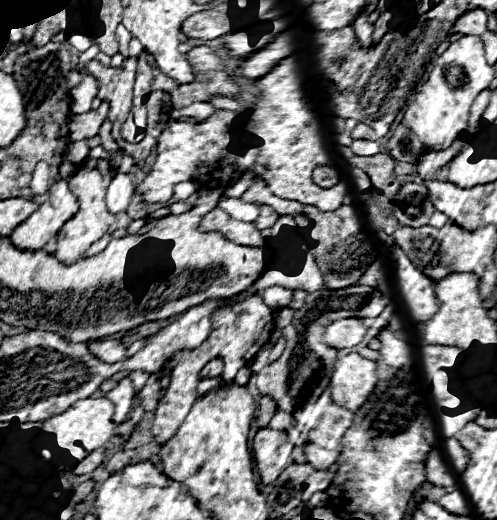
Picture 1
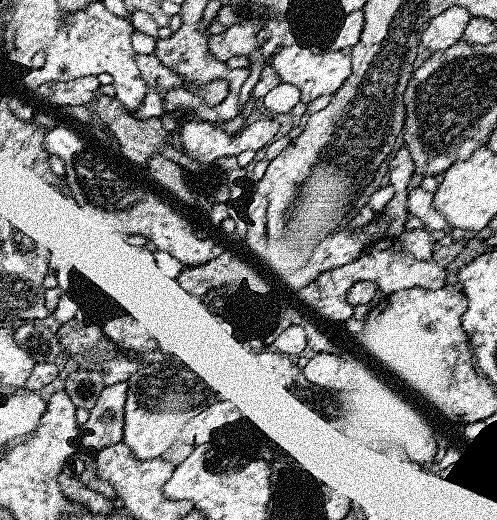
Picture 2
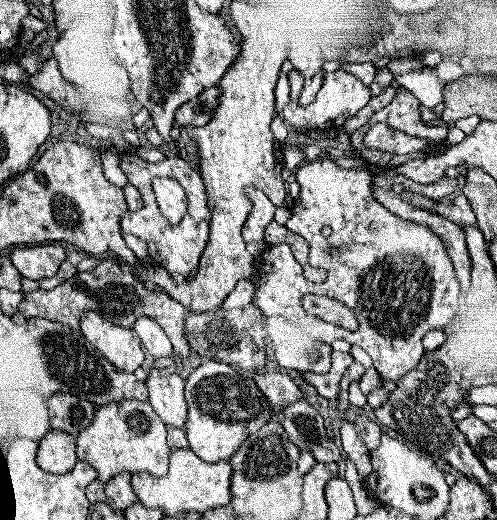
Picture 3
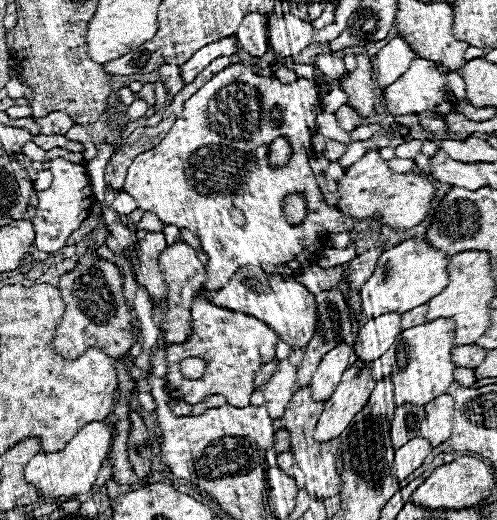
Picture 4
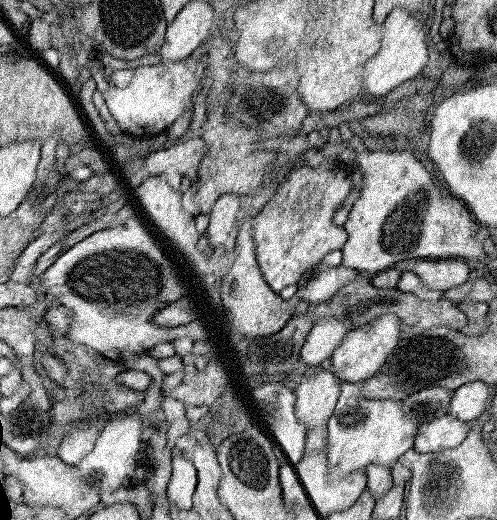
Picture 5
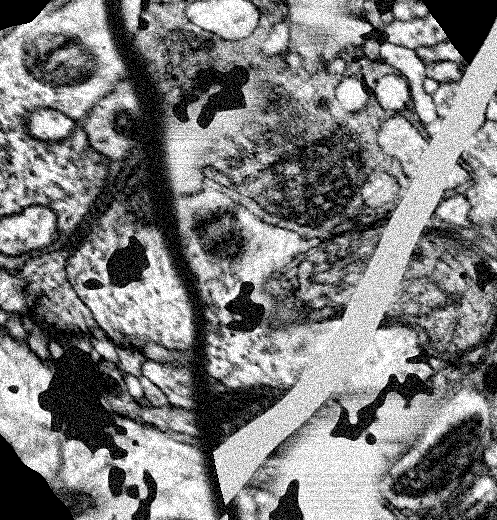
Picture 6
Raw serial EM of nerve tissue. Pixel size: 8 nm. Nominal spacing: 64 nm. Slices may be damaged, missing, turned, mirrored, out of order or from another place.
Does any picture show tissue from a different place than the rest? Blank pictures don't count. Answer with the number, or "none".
6

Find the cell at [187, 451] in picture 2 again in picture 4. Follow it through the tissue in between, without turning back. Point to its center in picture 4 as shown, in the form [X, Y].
[416, 316]

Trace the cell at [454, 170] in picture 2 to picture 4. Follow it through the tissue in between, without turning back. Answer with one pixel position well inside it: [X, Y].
[71, 472]

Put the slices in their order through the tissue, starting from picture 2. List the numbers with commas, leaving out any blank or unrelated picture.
2, 1, 3, 5, 4

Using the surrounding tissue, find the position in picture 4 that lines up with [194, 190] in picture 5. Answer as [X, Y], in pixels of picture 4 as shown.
[142, 225]

